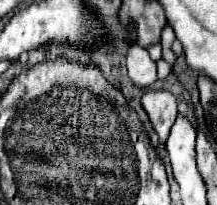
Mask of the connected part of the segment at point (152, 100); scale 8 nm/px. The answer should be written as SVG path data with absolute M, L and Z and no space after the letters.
M149 90L147 94L143 94L141 104L143 104L159 140L165 142L169 132L171 132L171 126L177 118L177 100L175 100L175 96L167 90Z

